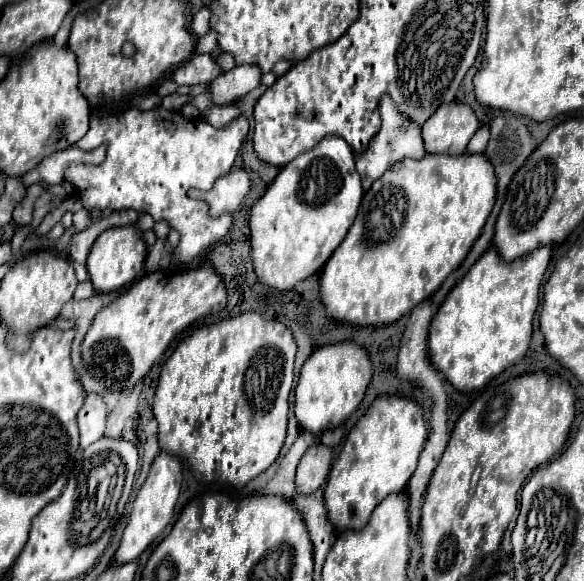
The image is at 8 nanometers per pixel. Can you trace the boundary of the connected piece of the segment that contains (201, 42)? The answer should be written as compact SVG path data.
M209 31L207 35L203 35L203 37L197 39L195 51L197 53L211 53L215 47L217 47L217 35L215 35L215 31Z

